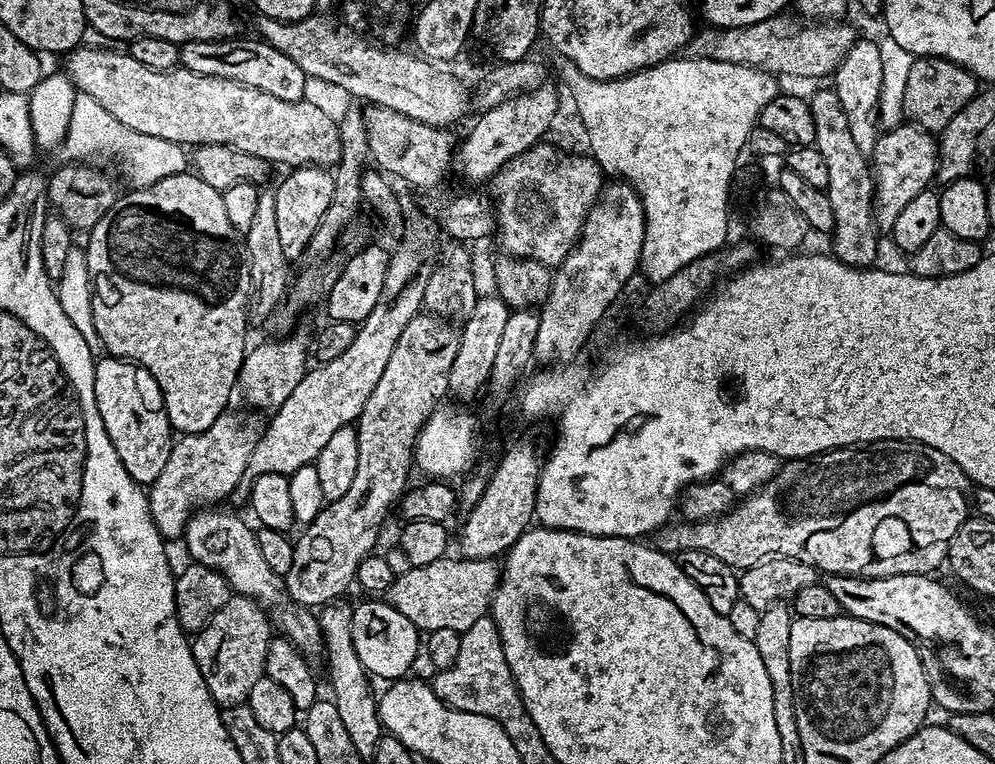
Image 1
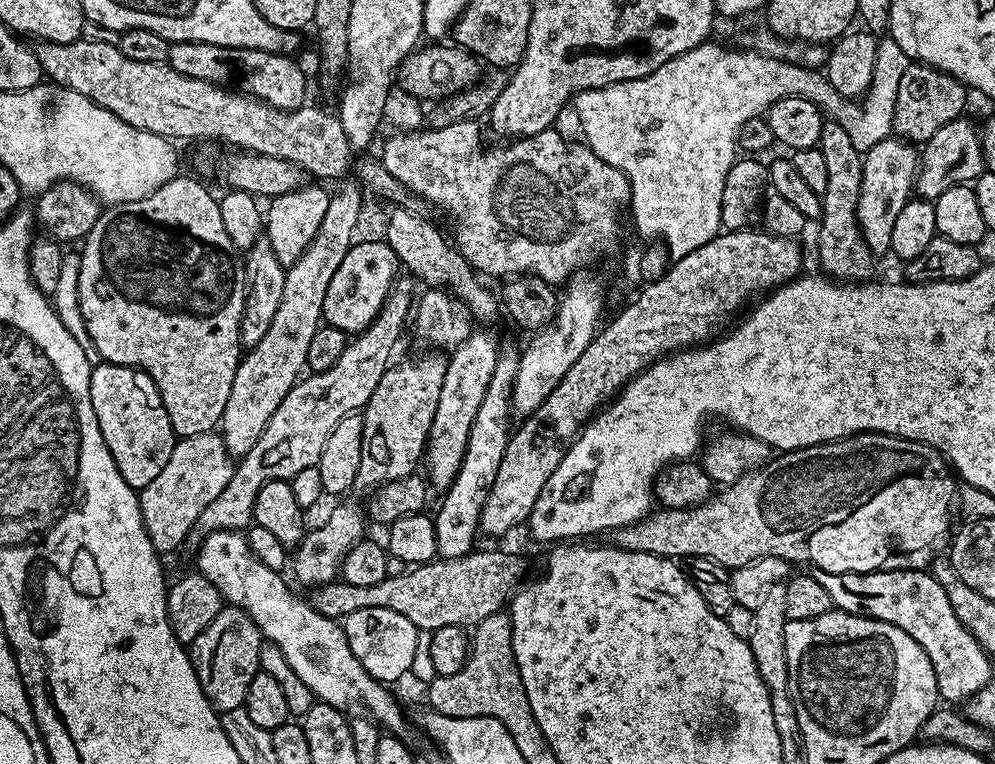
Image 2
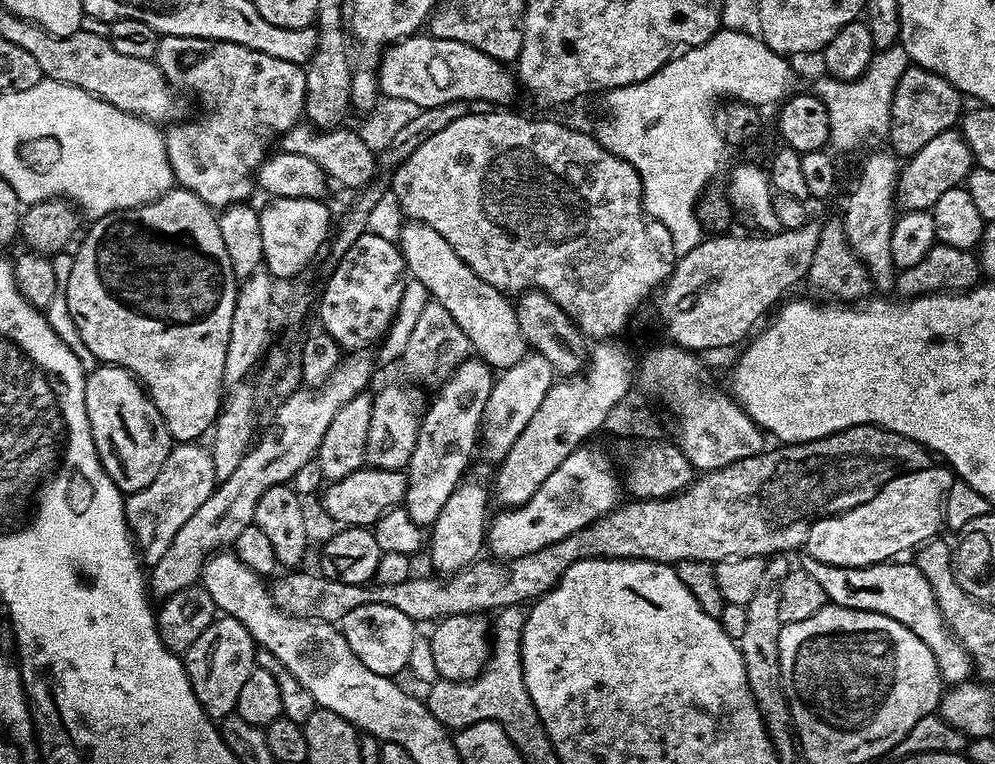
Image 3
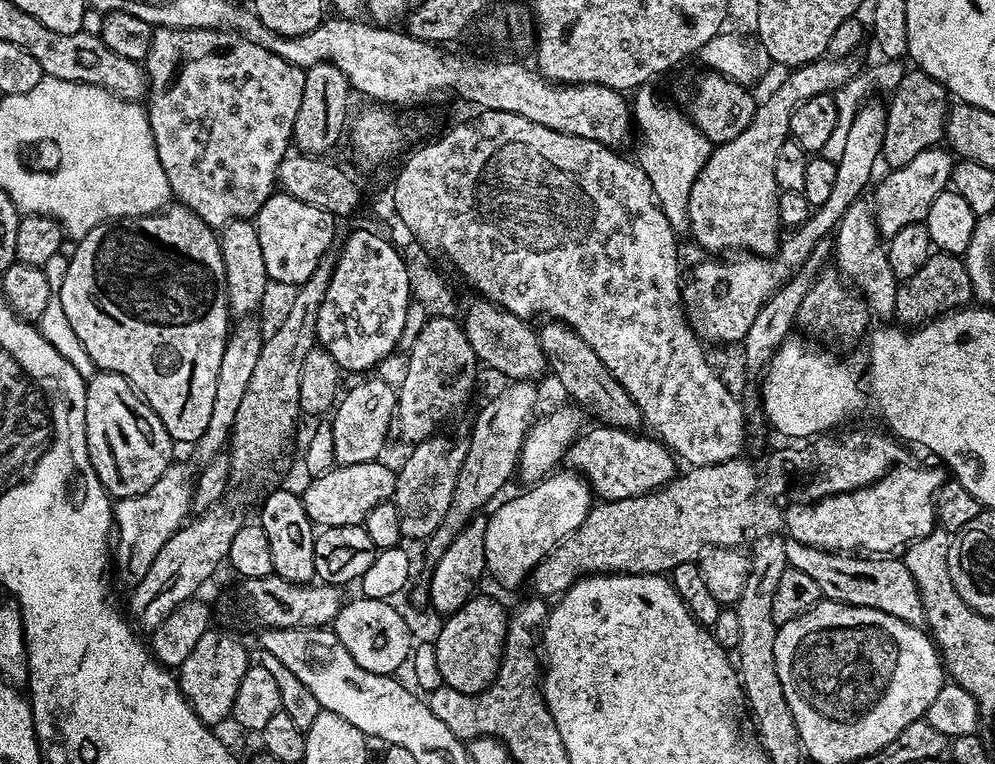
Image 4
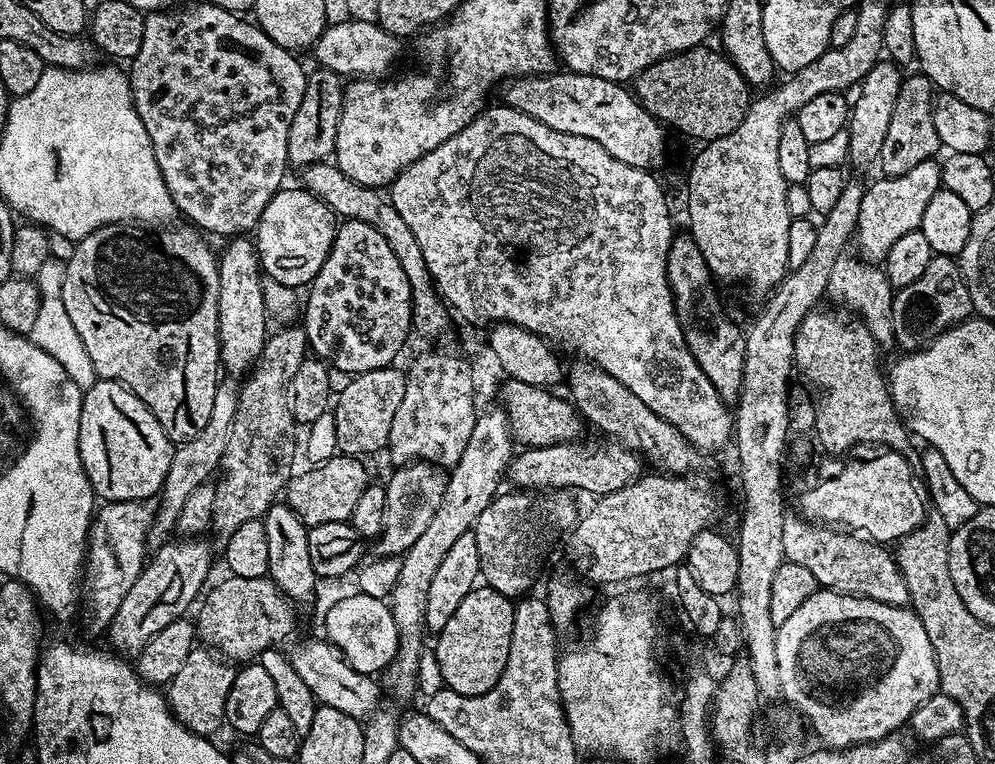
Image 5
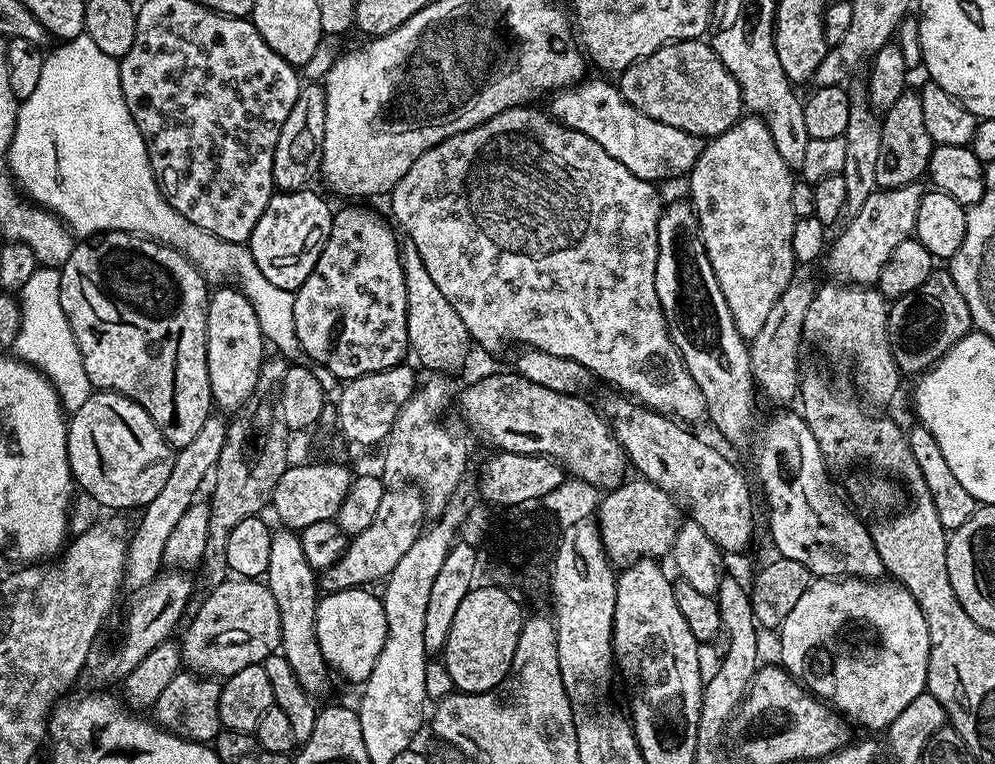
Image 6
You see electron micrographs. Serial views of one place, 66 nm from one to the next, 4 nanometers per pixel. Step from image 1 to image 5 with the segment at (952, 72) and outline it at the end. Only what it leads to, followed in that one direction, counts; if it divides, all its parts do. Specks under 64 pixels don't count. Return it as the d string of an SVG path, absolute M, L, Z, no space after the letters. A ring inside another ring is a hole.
M905 75L900 82L894 115L890 117L878 161L878 168L881 168L884 176L906 174L921 162L933 159L937 155L935 152L942 148L938 130L934 130L934 85L927 76L915 75Z

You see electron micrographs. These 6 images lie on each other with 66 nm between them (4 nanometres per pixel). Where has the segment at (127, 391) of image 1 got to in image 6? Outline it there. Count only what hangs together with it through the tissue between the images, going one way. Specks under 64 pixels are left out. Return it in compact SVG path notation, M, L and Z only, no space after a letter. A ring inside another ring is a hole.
M103 390L93 391L90 398L86 398L86 402L82 402L82 406L78 406L78 410L71 413L68 420L68 465L72 471L72 479L77 485L80 484L101 504L102 507L108 508L104 510L124 510L120 508L136 508L143 509L145 504L154 502L158 490L162 490L166 478L170 478L170 470L174 466L174 449L172 445L167 444L164 435L158 430L158 426L154 422L154 418L150 418L150 414L146 414L146 410L142 410L142 406L138 406L138 402L134 402L130 398L126 398L117 392L105 392Z

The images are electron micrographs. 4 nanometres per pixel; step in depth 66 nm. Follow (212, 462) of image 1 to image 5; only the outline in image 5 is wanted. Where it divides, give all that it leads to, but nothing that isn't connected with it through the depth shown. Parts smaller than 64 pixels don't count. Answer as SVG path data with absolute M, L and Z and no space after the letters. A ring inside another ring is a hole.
M155 499L151 500L110 500L101 503L95 509L92 525L88 528L88 543L86 559L82 573L82 584L86 589L86 604L88 600L88 628L92 632L107 633L108 623L118 614L118 606L126 599L130 586L138 582L138 574L142 574L144 565L150 556L148 534L152 531L152 523L156 521Z

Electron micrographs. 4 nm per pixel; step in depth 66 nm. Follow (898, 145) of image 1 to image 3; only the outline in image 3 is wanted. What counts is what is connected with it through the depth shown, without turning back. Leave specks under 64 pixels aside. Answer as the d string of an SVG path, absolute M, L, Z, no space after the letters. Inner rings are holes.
M891 151L876 152L868 157L860 170L860 181L852 188L848 201L844 204L844 229L846 238L866 266L873 285L881 293L888 294L896 287L897 269L890 258L890 234L892 224L898 215L896 203L896 180L900 177L901 161ZM889 291L889 292L888 292Z

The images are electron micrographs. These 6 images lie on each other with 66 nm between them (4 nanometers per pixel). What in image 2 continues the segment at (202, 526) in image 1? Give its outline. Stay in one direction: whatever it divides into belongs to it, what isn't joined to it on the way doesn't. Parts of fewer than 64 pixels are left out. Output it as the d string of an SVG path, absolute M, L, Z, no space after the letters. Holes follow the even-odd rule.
M243 531L211 532L199 542L201 544L196 552L195 567L206 578L210 578L214 586L218 586L218 594L222 594L225 605L242 609L252 619L254 626L258 626L261 637L267 643L278 646L282 654L286 654L286 662L290 662L290 670L294 670L294 674L298 674L298 678L306 682L306 686L319 703L329 704L341 710L348 710L351 704L361 704L365 708L361 709L375 720L381 729L401 738L409 735L408 720L404 717L399 702L384 689L387 687L381 681L375 680L365 670L362 662L358 662L358 658L354 658L354 650L350 650L343 627L328 616L318 614L318 610L314 610L305 597L303 600L302 597L295 596L288 589L287 582L280 577L281 573L277 569L258 562L258 558L254 558L250 550L247 535Z

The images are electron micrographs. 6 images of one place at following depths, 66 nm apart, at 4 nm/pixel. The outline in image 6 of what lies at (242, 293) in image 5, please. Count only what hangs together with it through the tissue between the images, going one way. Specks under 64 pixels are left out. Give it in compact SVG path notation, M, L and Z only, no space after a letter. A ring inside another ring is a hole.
M220 286L209 295L206 318L206 370L210 374L212 403L221 413L235 414L256 393L266 359L266 341L250 298L235 286Z

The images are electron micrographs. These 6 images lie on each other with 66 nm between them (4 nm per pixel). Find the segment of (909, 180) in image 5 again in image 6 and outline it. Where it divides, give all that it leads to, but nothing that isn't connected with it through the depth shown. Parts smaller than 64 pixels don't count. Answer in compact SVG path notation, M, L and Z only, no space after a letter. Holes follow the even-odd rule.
M919 183L882 188L862 205L851 217L852 220L840 232L836 241L831 241L826 252L828 258L829 277L861 286L872 286L879 281L882 266L886 266L890 254L894 254L894 246L902 246L916 231L916 215L922 202L925 189Z

